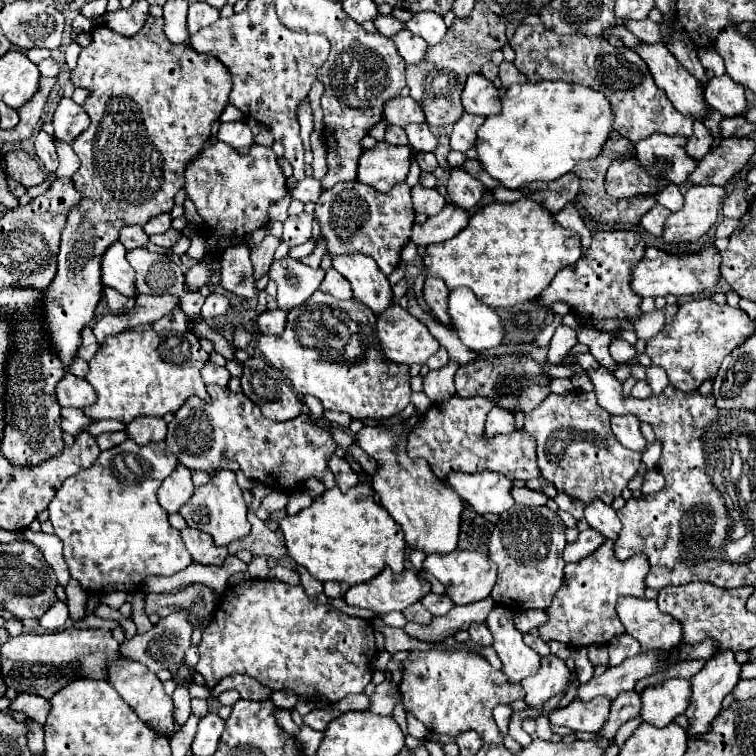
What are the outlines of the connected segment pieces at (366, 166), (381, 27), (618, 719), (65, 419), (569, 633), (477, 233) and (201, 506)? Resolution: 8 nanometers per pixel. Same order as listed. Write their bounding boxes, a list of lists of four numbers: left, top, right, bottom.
[[358,142,412,192],[374,14,406,36],[600,692,640,740],[60,408,92,436],[538,540,648,648],[424,200,580,308],[180,470,250,546]]

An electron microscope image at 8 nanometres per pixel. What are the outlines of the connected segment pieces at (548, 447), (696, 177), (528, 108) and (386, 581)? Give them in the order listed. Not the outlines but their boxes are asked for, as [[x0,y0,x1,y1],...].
[[524,392,640,506],[690,136,752,186],[476,80,612,190],[344,568,430,614]]

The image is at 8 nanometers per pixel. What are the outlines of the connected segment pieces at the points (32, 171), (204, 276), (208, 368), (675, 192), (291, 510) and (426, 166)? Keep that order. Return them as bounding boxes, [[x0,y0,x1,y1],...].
[[4,150,44,188],[186,264,212,292],[200,362,230,386],[656,184,684,212],[286,491,312,515],[414,152,438,172]]

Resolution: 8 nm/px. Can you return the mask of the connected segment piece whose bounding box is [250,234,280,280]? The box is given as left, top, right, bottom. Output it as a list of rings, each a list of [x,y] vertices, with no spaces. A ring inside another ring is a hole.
[[[268,234],[258,246],[252,248],[250,260],[252,260],[252,266],[254,266],[254,280],[260,280],[268,272],[278,244],[280,244],[280,240],[276,236]]]

